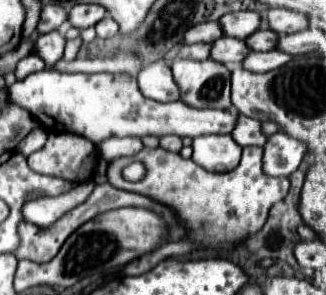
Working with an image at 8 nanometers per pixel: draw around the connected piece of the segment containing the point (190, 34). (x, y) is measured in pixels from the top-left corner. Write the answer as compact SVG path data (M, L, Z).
M204 22L200 26L192 26L190 30L184 32L182 44L196 44L196 42L212 44L220 36L222 36L222 28L218 26L218 22Z

